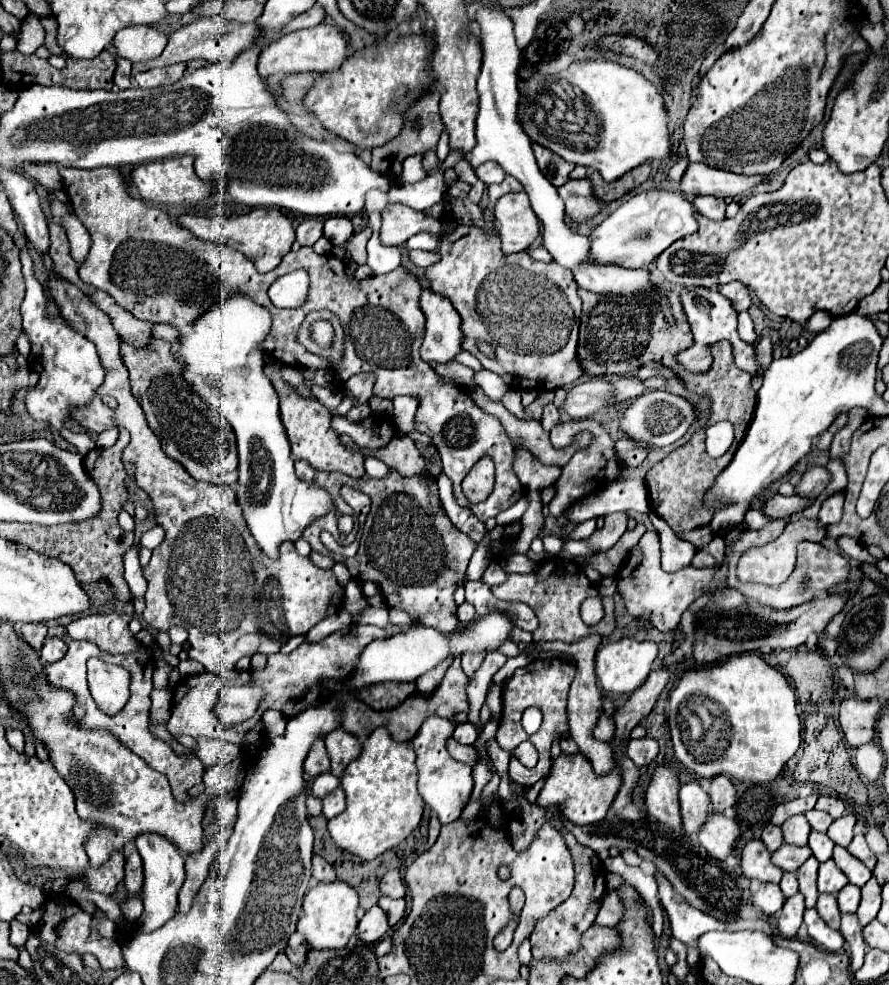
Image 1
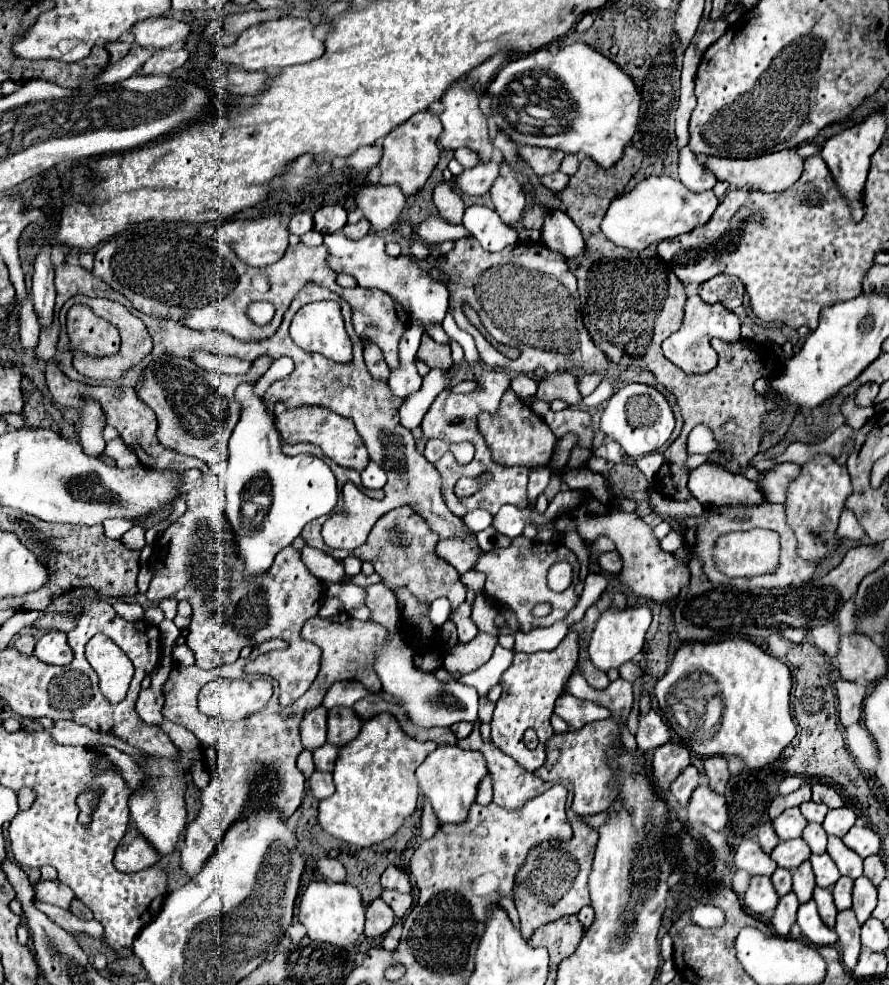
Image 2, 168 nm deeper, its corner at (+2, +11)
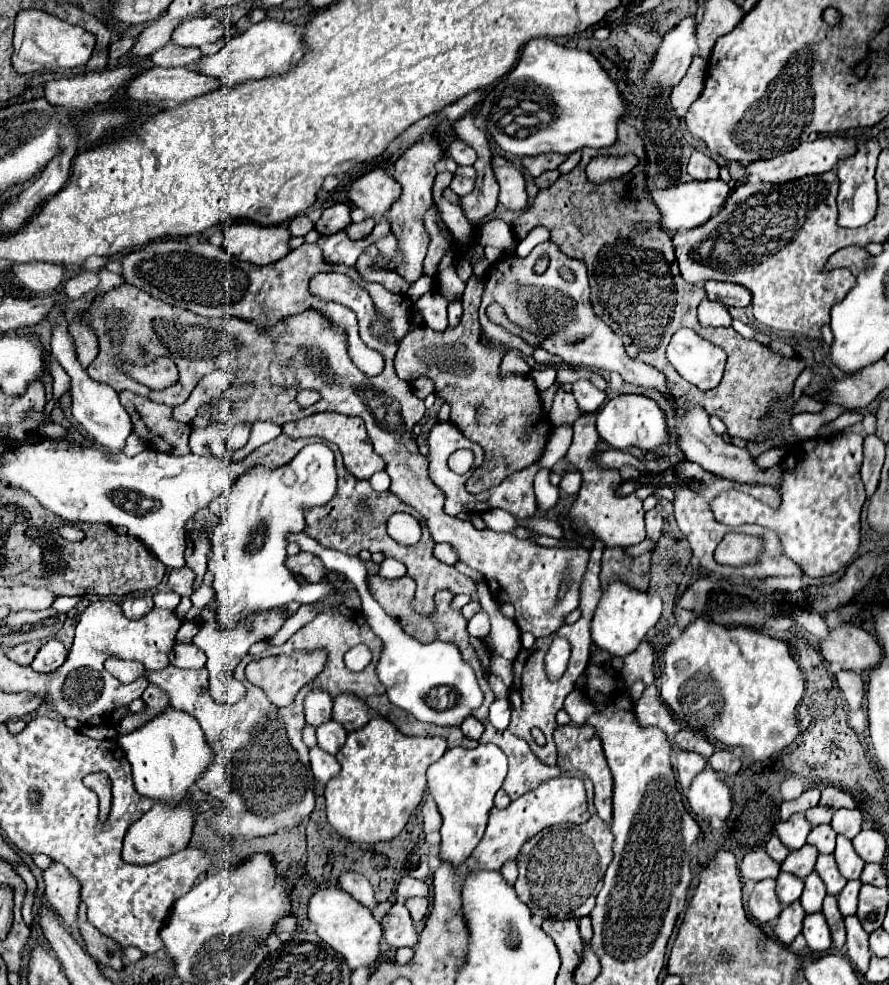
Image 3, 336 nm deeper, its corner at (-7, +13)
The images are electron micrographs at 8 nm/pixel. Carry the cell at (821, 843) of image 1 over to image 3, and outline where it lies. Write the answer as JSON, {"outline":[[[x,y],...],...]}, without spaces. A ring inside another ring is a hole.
{"outline":[[[818,825],[808,835],[808,843],[814,845],[820,853],[834,853],[834,841],[836,833],[830,825]]]}

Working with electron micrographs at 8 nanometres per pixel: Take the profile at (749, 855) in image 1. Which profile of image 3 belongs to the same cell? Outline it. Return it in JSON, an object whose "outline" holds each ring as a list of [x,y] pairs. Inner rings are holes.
{"outline":[[[764,847],[748,851],[740,865],[740,875],[744,879],[752,879],[752,881],[762,881],[768,877],[776,879],[778,873],[780,873],[780,865],[768,857]]]}

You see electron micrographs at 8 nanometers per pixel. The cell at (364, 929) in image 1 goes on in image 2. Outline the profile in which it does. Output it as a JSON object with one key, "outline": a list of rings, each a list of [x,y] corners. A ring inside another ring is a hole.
{"outline":[[[375,899],[369,907],[367,907],[367,923],[365,923],[365,937],[375,939],[375,937],[383,937],[395,923],[395,915],[393,911],[387,907],[387,903],[383,899]]]}

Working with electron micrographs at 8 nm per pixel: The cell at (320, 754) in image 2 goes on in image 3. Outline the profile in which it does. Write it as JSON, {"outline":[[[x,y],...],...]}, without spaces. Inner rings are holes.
{"outline":[[[328,721],[326,725],[320,725],[316,729],[316,737],[318,737],[318,747],[322,751],[326,751],[330,755],[336,755],[346,741],[346,731],[336,721]]]}

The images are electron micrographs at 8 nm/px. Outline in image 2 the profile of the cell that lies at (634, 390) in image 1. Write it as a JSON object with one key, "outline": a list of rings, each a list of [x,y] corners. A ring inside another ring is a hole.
{"outline":[[[597,373],[577,377],[577,381],[579,381],[579,393],[581,393],[581,395],[589,395],[589,393],[593,393],[595,387],[601,383],[601,379],[603,379],[603,377],[597,375]]]}

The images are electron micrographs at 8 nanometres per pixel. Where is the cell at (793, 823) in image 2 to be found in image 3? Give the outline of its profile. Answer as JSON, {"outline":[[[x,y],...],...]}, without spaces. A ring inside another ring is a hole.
{"outline":[[[794,813],[794,817],[790,817],[788,821],[780,821],[776,825],[776,835],[790,851],[794,851],[806,843],[810,829],[812,829],[812,825],[810,825],[810,821],[806,821],[804,813]]]}

